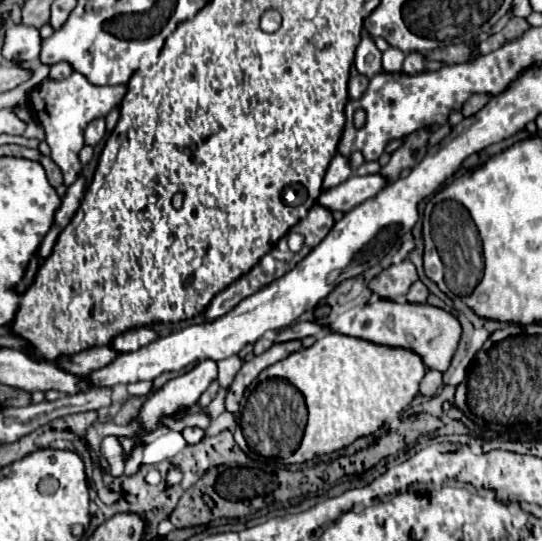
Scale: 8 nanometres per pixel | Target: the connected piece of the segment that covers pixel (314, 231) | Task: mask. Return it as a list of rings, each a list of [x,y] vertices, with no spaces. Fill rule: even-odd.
[[[315,203],[307,217],[301,219],[291,231],[297,231],[297,233],[303,233],[305,235],[305,247],[315,247],[319,245],[325,235],[331,231],[335,219],[333,219],[333,213],[329,209],[325,209],[323,205]]]

